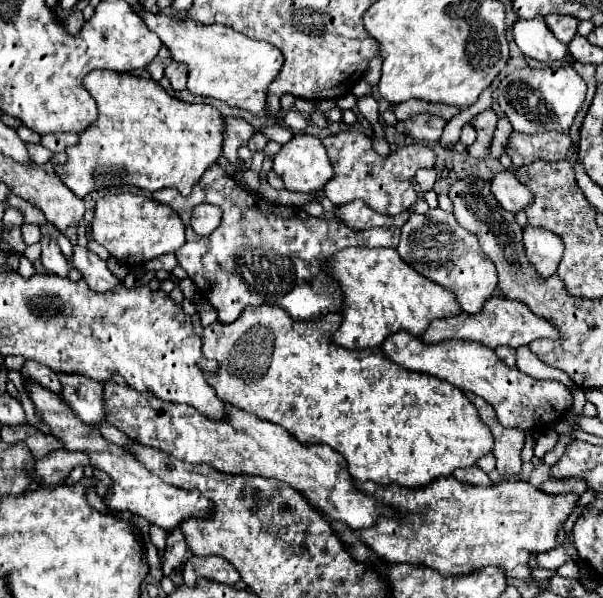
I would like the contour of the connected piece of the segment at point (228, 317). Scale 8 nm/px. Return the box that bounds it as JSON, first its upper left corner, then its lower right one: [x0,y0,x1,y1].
[153,167,399,323]

